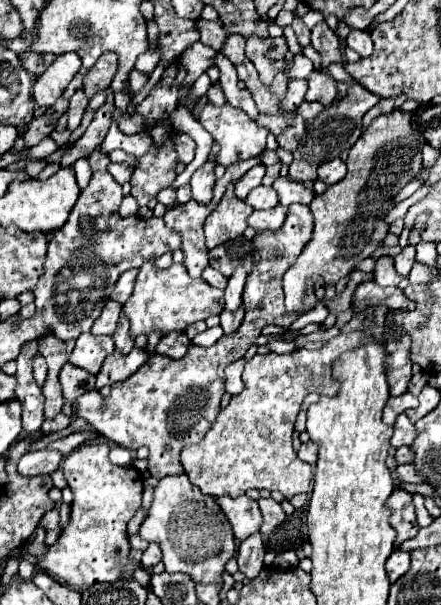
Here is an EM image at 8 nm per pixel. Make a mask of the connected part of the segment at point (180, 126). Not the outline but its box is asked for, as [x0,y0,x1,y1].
[170,103,214,189]

